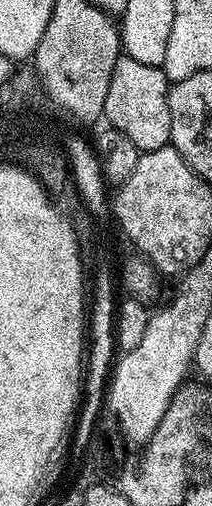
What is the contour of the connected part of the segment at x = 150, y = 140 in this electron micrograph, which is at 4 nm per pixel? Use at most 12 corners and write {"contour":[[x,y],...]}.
{"contour":[[120,54],[102,118],[140,153],[168,146],[163,68]]}

